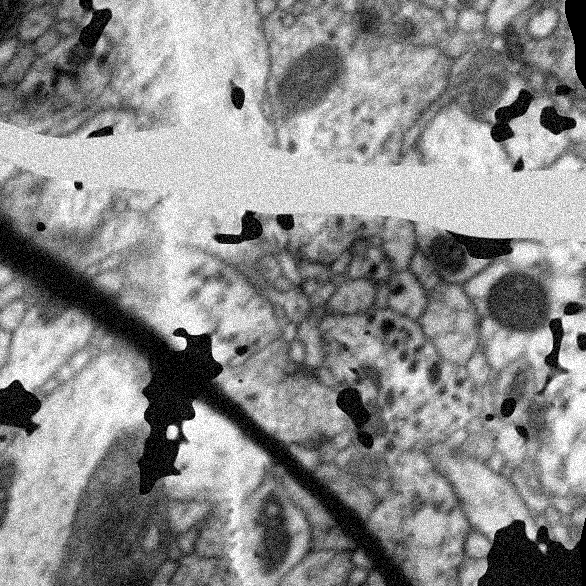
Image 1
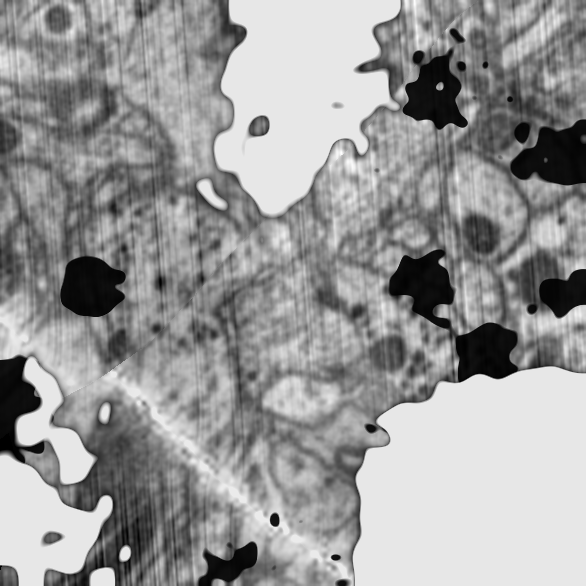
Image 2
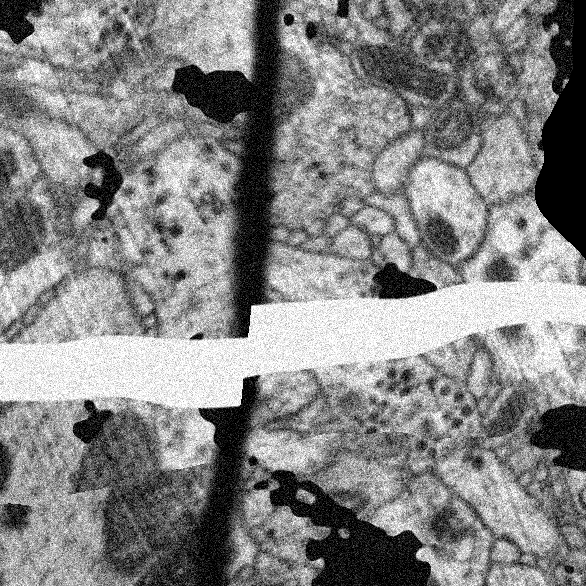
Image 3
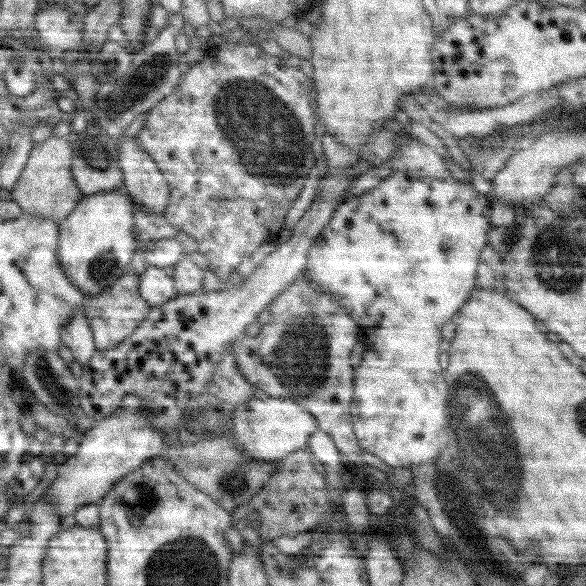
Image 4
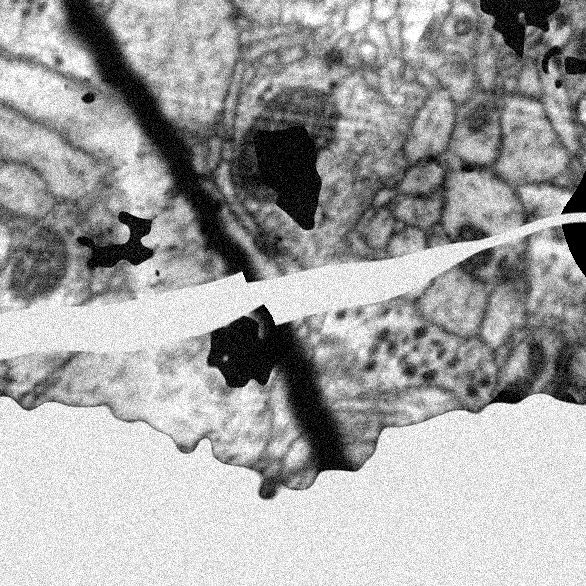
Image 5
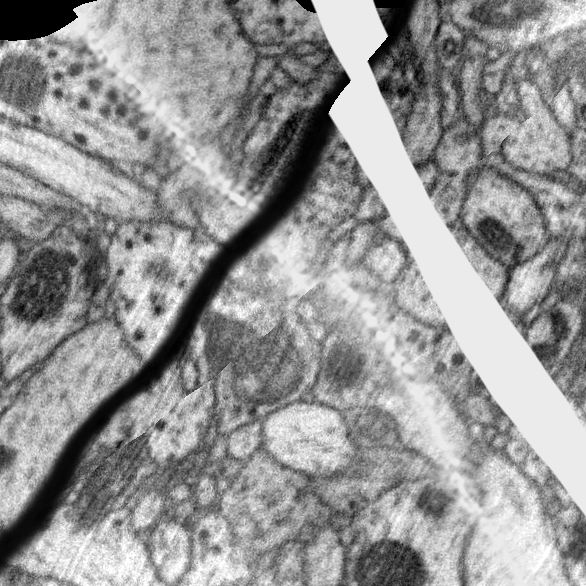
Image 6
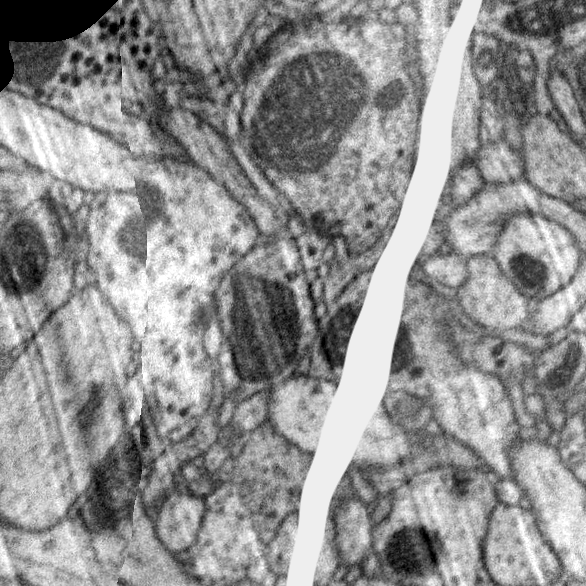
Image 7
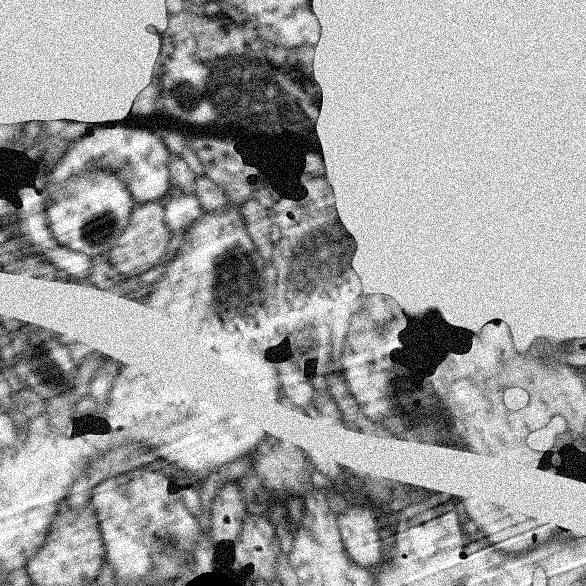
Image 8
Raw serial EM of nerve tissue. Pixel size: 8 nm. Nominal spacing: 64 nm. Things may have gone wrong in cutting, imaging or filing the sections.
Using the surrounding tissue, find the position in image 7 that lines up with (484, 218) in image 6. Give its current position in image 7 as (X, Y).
(514, 249)

